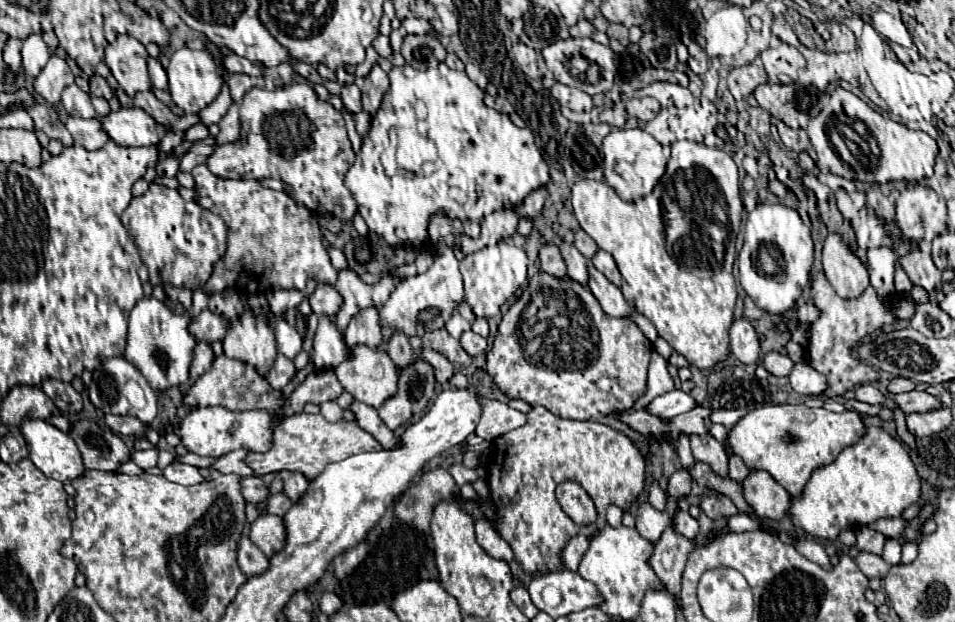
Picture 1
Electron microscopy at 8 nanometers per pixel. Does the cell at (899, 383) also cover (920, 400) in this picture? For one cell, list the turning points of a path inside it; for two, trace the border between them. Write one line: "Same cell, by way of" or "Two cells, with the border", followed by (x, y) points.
Two cells, with the border (887, 394), (899, 394), (915, 390)

